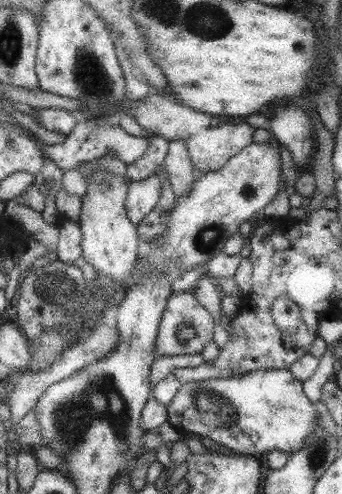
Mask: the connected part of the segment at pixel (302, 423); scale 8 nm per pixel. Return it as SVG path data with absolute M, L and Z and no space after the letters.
M265 369L243 373L242 376L230 376L224 379L189 381L175 393L167 406L169 423L174 428L197 433L201 437L210 437L242 456L268 453L274 450L286 453L298 452L306 439L317 428L316 413L310 405L310 398L304 395L302 383L286 369Z

